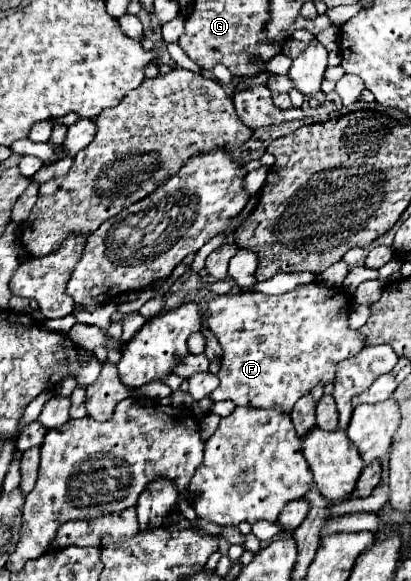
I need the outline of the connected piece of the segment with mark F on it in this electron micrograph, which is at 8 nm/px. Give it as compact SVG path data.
M322 284L300 286L280 296L268 296L262 292L218 296L206 308L208 328L224 350L218 370L220 386L210 394L210 398L214 402L232 400L238 406L280 408L284 412L292 412L302 394L309 393L318 383L333 383L336 365L356 356L364 348L364 338L348 328L348 308L350 296L342 288L326 288Z

